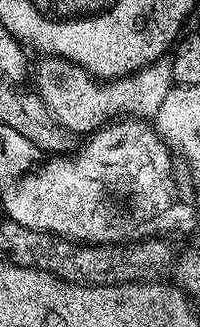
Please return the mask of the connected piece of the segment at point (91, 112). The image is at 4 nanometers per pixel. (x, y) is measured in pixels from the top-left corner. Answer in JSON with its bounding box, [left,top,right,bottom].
[37,57,175,137]

